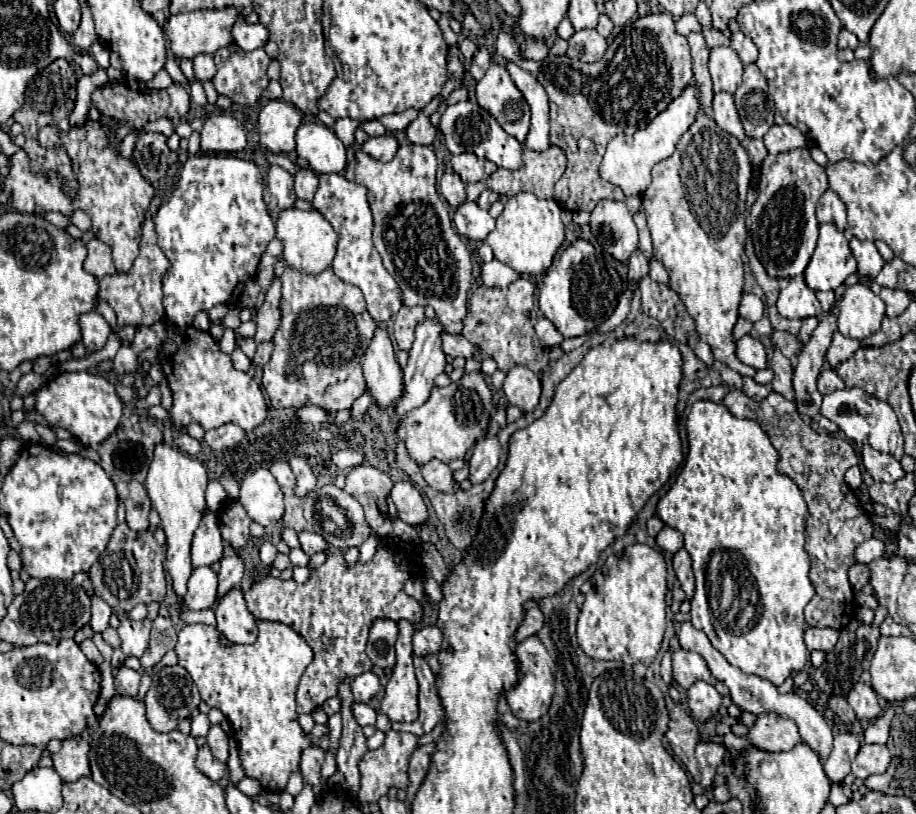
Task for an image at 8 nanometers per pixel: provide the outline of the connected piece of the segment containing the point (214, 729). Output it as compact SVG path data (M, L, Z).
M220 725L210 727L210 731L206 735L206 741L208 741L208 747L212 749L212 755L216 759L220 759L222 763L226 763L228 761L228 737L222 731Z

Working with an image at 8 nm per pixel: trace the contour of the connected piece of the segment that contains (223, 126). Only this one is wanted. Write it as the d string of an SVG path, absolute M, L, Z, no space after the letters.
M210 115L200 131L202 151L212 153L236 153L246 147L244 125L232 115Z

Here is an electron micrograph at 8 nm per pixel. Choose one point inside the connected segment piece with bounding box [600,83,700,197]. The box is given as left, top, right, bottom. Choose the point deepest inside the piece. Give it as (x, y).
(627, 162)

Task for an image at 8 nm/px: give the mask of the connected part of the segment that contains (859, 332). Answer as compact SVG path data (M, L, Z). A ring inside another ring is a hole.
M852 285L840 301L838 331L844 337L866 339L880 331L884 319L884 301L874 295L866 285Z

